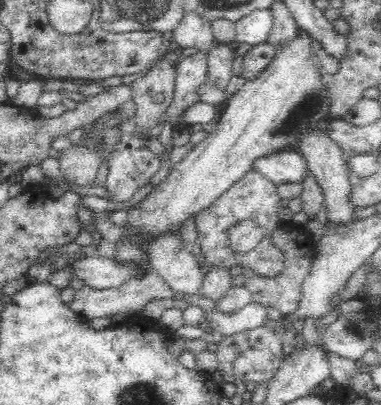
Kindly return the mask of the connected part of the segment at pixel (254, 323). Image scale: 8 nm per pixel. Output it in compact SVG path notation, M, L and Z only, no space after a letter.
M252 302L234 313L212 311L205 314L203 323L213 333L225 337L265 326L268 317L268 308L266 306Z

